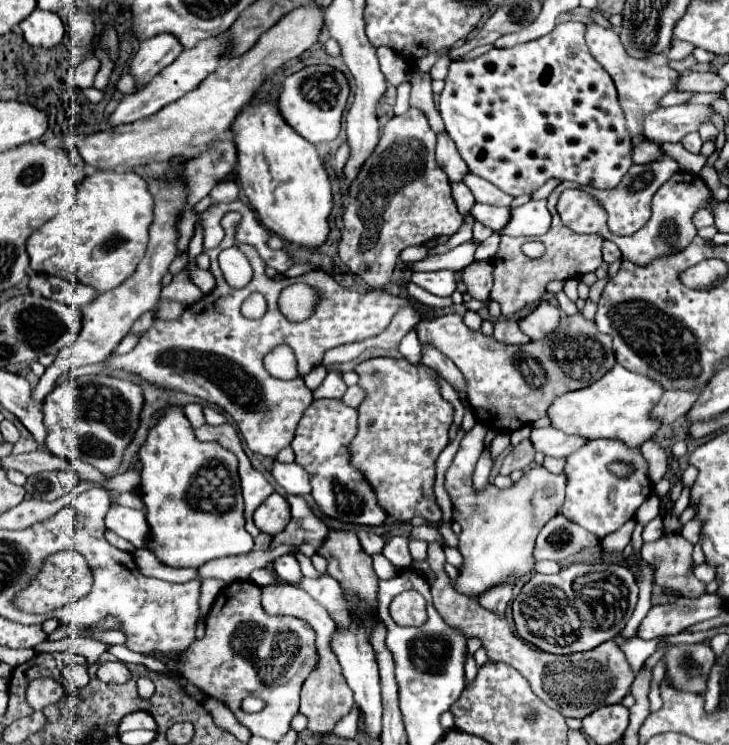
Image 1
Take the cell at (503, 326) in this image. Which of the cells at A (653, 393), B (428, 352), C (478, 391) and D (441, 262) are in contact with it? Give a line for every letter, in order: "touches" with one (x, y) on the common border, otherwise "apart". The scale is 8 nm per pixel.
A: apart
B: apart
C: touches (510, 343)
D: apart

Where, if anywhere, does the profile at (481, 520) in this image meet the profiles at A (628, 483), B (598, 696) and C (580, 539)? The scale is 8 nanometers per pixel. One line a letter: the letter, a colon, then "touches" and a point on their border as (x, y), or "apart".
A: touches (565, 492)
B: touches (462, 593)
C: touches (538, 535)

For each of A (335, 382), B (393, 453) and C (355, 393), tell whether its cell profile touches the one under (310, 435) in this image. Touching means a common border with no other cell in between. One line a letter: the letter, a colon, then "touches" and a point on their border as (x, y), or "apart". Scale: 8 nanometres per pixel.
A: touches (327, 397)
B: touches (360, 471)
C: touches (346, 404)

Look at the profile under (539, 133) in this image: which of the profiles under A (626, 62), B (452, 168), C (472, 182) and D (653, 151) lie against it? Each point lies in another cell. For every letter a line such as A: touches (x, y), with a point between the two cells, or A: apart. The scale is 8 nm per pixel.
A: touches (610, 78)
B: touches (457, 149)
C: touches (492, 184)
D: touches (631, 153)

